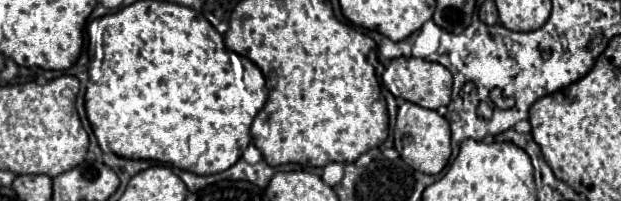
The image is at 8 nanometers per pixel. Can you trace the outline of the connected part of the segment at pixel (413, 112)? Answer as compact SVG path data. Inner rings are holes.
M403 103L397 111L397 123L395 123L395 149L399 151L401 159L421 171L421 173L429 173L429 175L437 175L443 171L443 167L449 163L451 157L451 131L449 131L449 123L445 117L441 117L437 111L431 109L423 109L415 103Z

